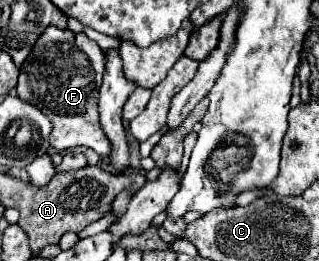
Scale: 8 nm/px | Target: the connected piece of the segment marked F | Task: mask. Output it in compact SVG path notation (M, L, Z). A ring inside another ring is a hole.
M48 27L36 41L28 59L22 63L16 87L18 97L38 107L52 121L50 147L58 153L84 145L94 149L100 157L108 155L108 139L104 139L96 119L96 95L100 91L104 67L104 51L94 41L90 41L84 33L72 33L58 27ZM60 57L70 57L70 73L54 69L52 61Z

